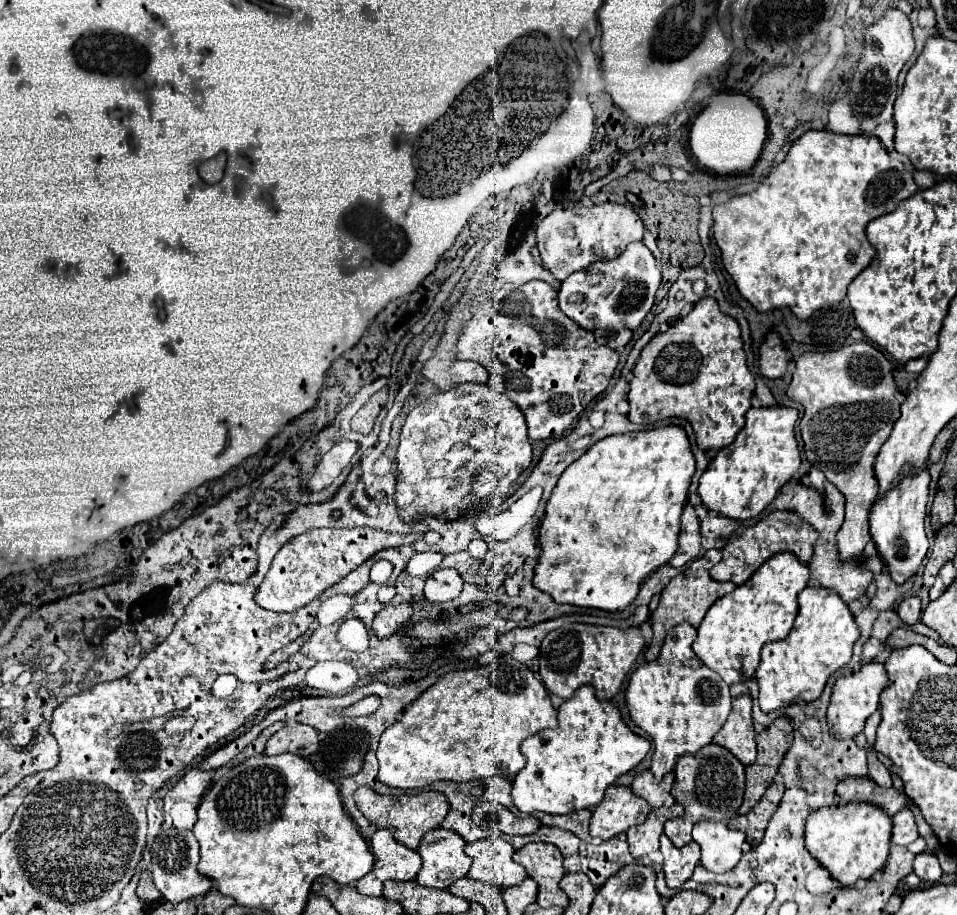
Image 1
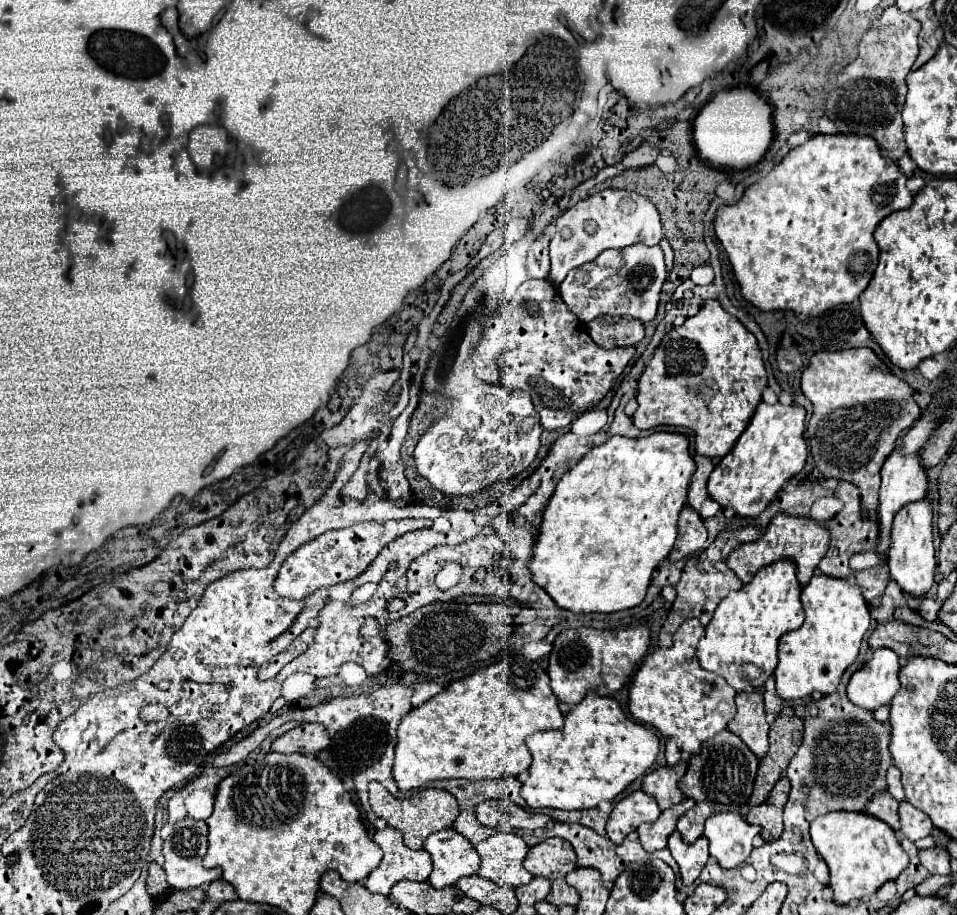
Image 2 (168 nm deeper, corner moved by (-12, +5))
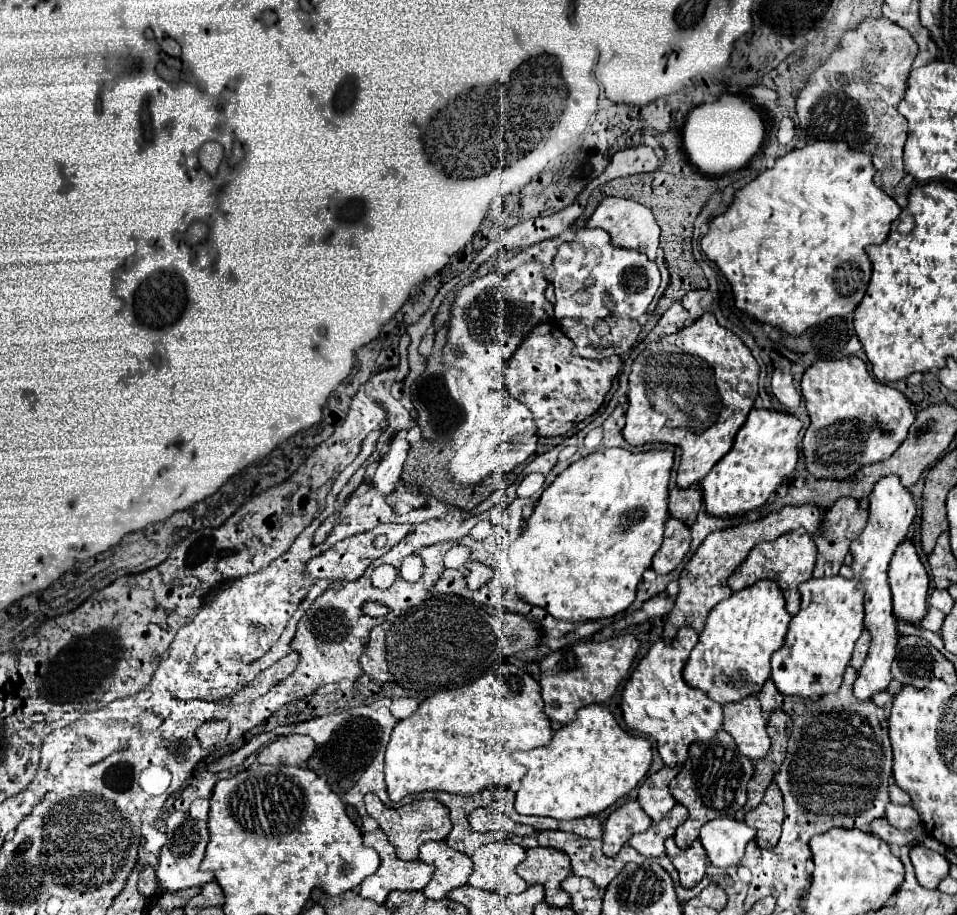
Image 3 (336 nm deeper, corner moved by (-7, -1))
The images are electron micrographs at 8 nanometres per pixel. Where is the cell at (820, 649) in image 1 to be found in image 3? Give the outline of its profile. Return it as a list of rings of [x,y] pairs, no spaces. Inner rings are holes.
[[[840,575],[828,579],[808,579],[800,585],[800,611],[792,617],[784,645],[772,655],[772,681],[782,695],[794,695],[802,699],[822,697],[840,689],[844,669],[850,663],[852,649],[864,629],[864,593],[858,589],[856,579],[844,579]]]

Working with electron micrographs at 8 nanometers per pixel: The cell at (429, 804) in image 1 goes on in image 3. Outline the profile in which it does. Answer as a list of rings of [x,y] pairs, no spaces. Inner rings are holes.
[[[368,793],[364,797],[366,801],[366,811],[370,817],[374,817],[378,823],[380,823],[380,829],[386,833],[386,837],[392,841],[392,845],[396,845],[396,853],[400,859],[418,859],[418,849],[424,841],[442,841],[446,839],[446,835],[450,833],[452,829],[452,823],[450,823],[450,817],[448,817],[448,809],[436,801],[436,799],[416,799],[400,809],[392,809],[392,807],[386,807],[376,795]]]

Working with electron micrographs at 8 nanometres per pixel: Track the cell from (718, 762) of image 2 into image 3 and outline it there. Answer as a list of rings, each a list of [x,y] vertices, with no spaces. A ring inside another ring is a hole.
[[[718,731],[712,741],[706,743],[692,743],[688,749],[688,759],[678,773],[678,777],[670,783],[670,793],[688,809],[688,819],[678,825],[674,839],[680,849],[686,849],[690,843],[698,839],[700,827],[716,817],[734,817],[746,805],[746,787],[752,777],[754,765],[748,757],[744,757],[738,749],[734,739],[726,731]]]

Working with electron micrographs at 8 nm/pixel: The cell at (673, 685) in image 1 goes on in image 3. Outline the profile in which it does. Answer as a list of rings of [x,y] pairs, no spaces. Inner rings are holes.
[[[690,627],[678,629],[678,635],[674,637],[674,645],[664,645],[664,641],[656,641],[646,653],[646,657],[632,671],[622,693],[622,713],[624,713],[626,725],[634,731],[650,735],[658,743],[658,753],[666,767],[676,767],[684,763],[688,747],[694,741],[710,741],[716,735],[716,731],[722,729],[722,705],[712,701],[704,691],[690,687],[682,677],[682,669],[696,643],[698,643],[698,635]]]

